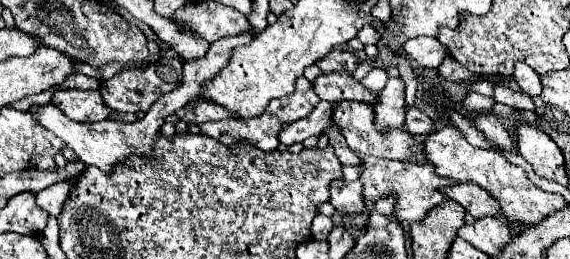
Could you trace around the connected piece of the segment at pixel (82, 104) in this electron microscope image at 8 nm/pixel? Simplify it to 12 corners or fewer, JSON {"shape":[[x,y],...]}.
{"shape":[[58,91],[52,103],[78,123],[104,121],[114,111],[100,91]]}

